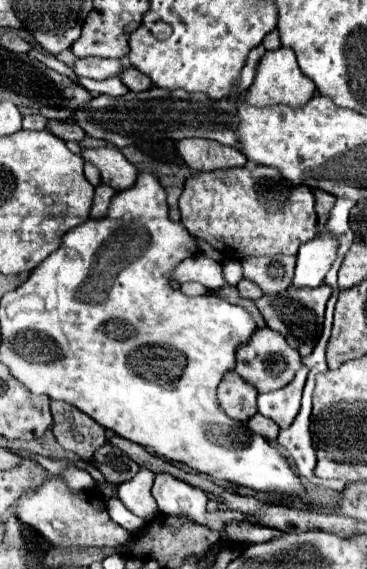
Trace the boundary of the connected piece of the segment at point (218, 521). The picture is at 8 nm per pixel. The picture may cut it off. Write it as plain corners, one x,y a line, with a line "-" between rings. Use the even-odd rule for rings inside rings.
156,474
154,486
152,486
152,496
158,502
158,508
162,514
188,516
194,522
204,524
214,532
220,531
223,538
226,537
224,529
231,521
256,524
256,520
252,520
252,516
242,516
242,512
238,511
206,512
208,494
170,474

